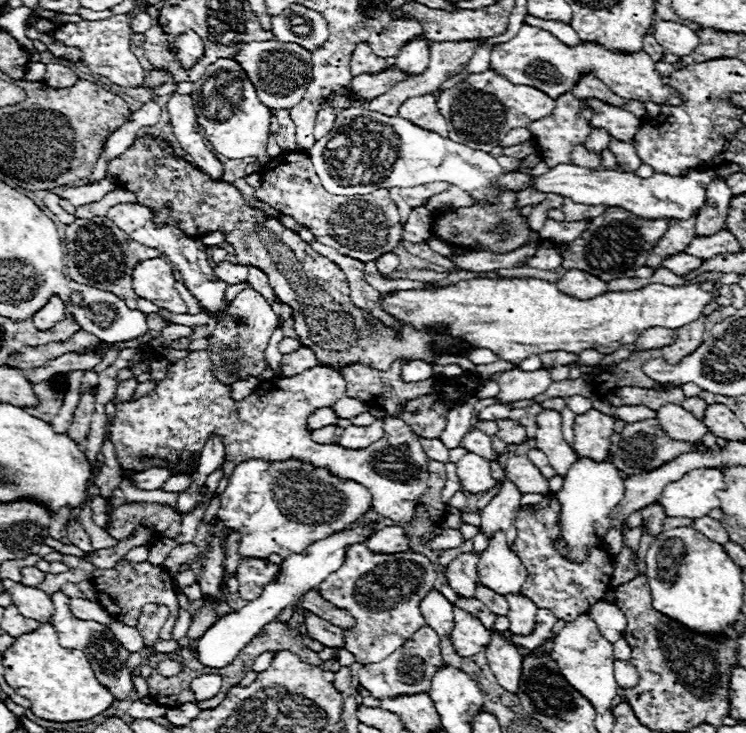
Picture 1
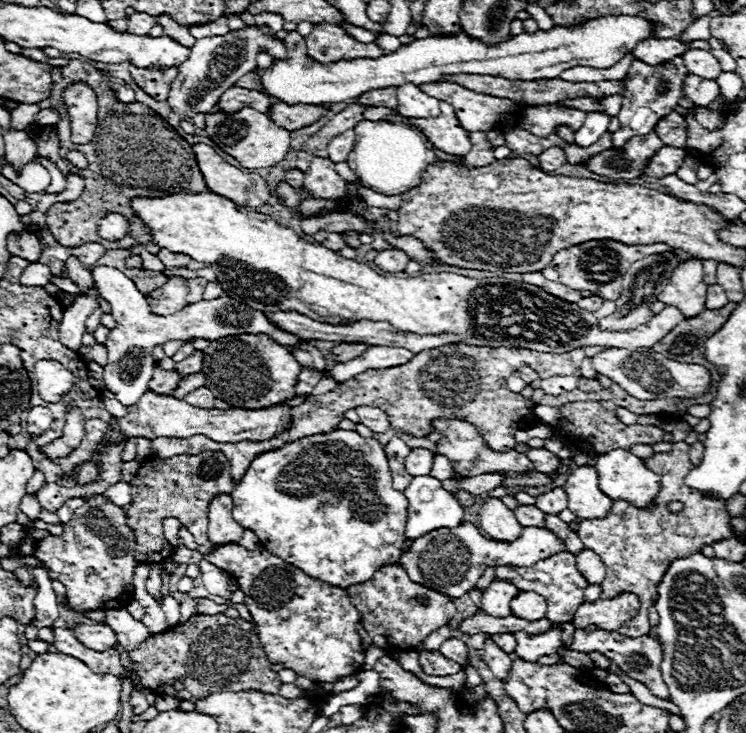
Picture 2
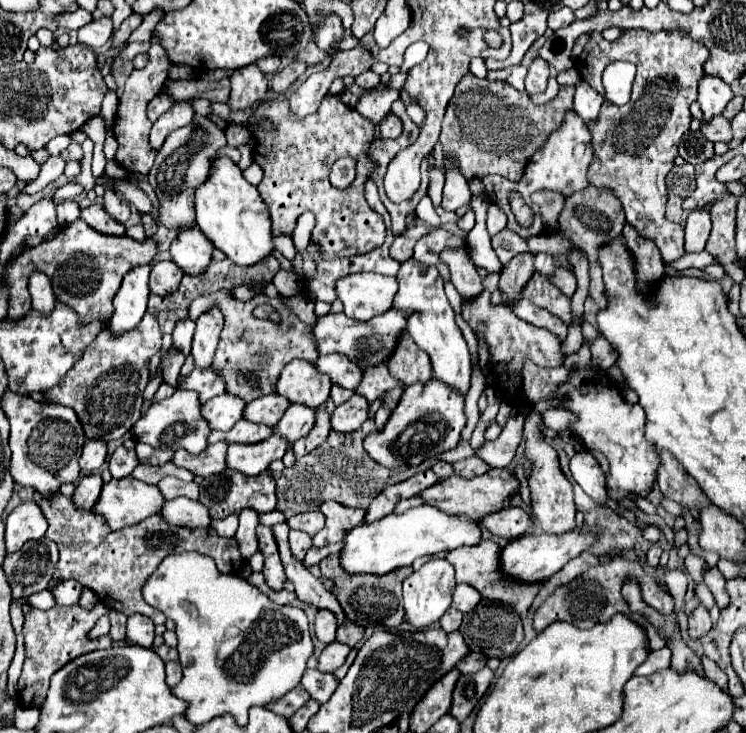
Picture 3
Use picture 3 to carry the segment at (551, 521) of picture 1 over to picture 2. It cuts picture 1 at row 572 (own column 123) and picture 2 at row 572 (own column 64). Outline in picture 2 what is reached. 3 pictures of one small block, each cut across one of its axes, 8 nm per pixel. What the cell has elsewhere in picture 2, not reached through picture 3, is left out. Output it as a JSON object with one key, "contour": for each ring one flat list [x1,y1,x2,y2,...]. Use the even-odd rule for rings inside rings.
{"contour":[[570,552,554,554,552,558,542,560,534,566,530,566,530,568,526,568,526,566,498,566,496,568,496,578,512,582,518,590,536,592,542,598,546,598,546,604,548,604,546,618,552,620,552,622,570,622,574,618,574,612,578,610,578,606,584,602,582,600,584,588,588,588,588,582,578,572,574,554,570,554]]}

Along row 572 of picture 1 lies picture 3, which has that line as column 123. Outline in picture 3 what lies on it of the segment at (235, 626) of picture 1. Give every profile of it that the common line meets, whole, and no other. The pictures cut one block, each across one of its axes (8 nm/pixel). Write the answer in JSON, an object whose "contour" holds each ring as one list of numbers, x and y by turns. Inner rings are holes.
{"contour":[[136,266,124,276,114,298,114,316,110,318,110,328,114,334,132,330,142,320,150,294,148,274,150,266]]}

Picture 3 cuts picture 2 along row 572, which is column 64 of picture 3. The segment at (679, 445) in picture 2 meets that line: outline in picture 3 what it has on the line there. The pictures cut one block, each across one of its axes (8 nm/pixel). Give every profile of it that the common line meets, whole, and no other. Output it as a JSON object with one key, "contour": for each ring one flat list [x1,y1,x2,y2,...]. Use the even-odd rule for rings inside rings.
{"contour":[[98,602,94,606,94,610,84,610,78,604,74,604,74,606,54,606,50,610,38,610,38,608,30,610,30,614,24,618,26,660,24,660,20,680,18,680,18,694,20,694,22,704,38,708,46,698,46,690,50,686,50,676,56,670,60,670,72,658,78,658,78,656,82,656,86,652,106,650,106,648,112,646,110,638,92,640,88,636,92,626,96,624,96,620,102,614,108,614,108,608,102,602]]}

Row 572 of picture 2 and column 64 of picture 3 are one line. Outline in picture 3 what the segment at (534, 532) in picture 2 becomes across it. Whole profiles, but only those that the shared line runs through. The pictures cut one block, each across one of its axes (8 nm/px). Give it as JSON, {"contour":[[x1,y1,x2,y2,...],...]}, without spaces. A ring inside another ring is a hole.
{"contour":[[6,390,6,394,2,394,2,412,6,412,10,422,10,474,14,482,30,486,48,498,58,492,64,482,78,480,84,434,72,408,36,402,30,396,18,396,12,390],[40,422,46,422,46,428,40,428]]}

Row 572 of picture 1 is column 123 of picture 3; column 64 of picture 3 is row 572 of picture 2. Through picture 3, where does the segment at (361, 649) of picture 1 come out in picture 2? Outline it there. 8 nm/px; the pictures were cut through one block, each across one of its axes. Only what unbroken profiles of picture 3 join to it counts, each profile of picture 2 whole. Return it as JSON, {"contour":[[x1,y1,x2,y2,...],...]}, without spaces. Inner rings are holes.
{"contour":[[400,564,382,566,382,570,378,570,378,574,370,578,370,582,348,586,346,592,350,596,350,602,358,610,360,622,370,634,372,644,384,648,386,652,416,650,432,634,432,630,450,624,456,614,452,598,438,594,436,590,430,590,418,582,412,582]]}

